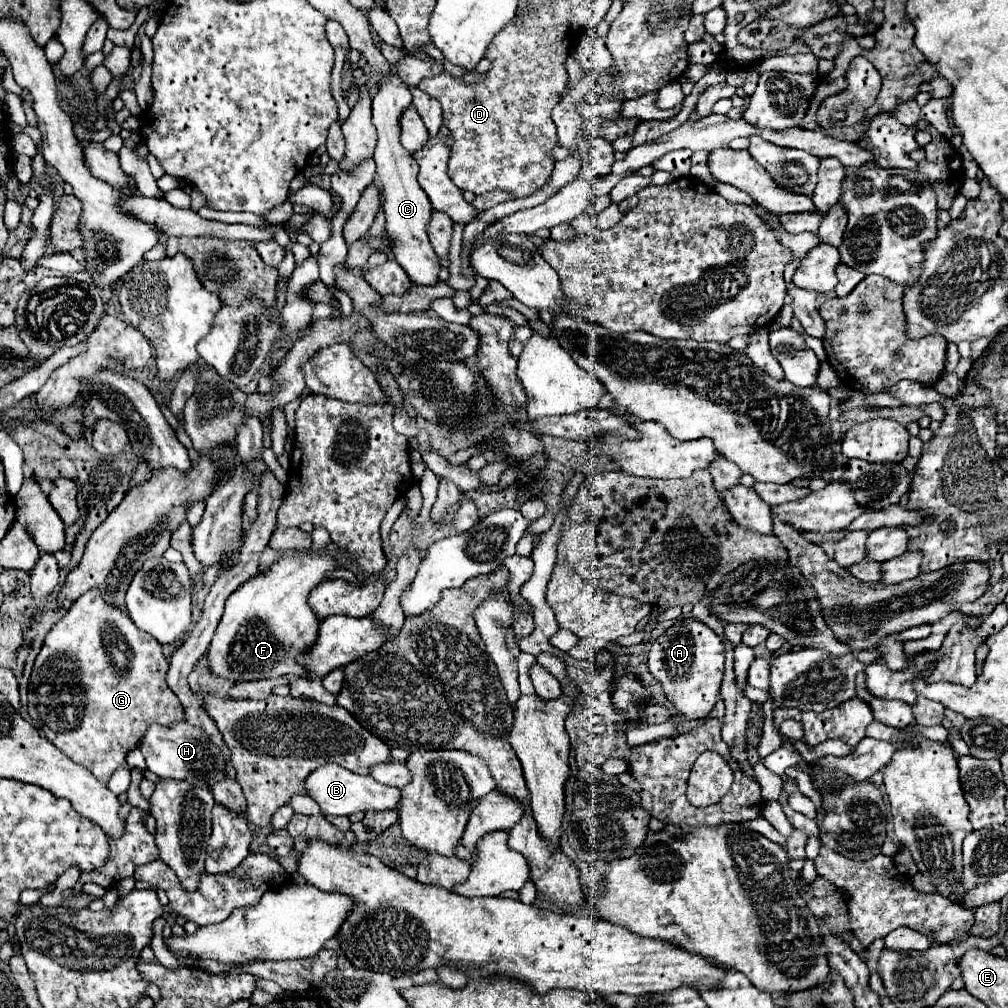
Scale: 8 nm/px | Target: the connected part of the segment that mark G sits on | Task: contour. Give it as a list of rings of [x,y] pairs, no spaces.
[[[91,589],[71,605],[45,637],[29,681],[29,715],[35,721],[35,727],[57,749],[75,763],[91,769],[101,783],[107,783],[109,777],[127,763],[127,753],[137,747],[151,723],[169,727],[171,723],[185,721],[183,705],[167,687],[167,667],[169,663],[161,645],[151,635],[137,629],[125,609],[111,607],[99,591]]]

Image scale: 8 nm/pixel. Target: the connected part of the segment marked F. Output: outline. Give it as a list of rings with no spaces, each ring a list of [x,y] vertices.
[[[297,551],[277,559],[269,571],[251,577],[227,603],[223,619],[207,651],[215,675],[231,681],[269,679],[279,675],[309,677],[299,657],[311,651],[319,635],[319,617],[307,603],[313,587],[327,581],[327,573],[341,569],[341,559],[317,551]]]

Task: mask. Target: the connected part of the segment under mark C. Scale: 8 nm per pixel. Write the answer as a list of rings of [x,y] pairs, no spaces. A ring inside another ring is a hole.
[[[393,75],[389,81],[385,81],[377,95],[373,97],[373,125],[377,127],[377,145],[375,145],[375,163],[377,163],[377,183],[383,189],[385,197],[385,235],[389,241],[389,249],[395,257],[395,261],[405,269],[413,285],[434,285],[438,280],[441,263],[435,251],[431,251],[431,241],[427,235],[427,223],[431,221],[433,207],[425,195],[425,191],[417,183],[417,171],[419,165],[415,163],[413,155],[403,149],[401,145],[401,127],[399,119],[403,111],[411,105],[411,93],[407,85]]]

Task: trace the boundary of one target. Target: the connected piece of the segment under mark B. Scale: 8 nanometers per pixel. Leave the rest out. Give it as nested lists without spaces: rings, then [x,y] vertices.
[[[325,763],[323,767],[315,769],[309,779],[305,781],[305,789],[307,795],[313,797],[319,805],[321,811],[325,815],[351,815],[357,811],[385,811],[385,809],[393,809],[399,807],[399,799],[401,799],[401,791],[395,787],[387,787],[383,783],[377,783],[373,777],[369,775],[355,775],[339,765],[333,763]]]

